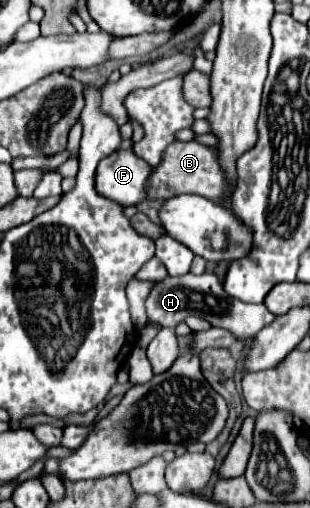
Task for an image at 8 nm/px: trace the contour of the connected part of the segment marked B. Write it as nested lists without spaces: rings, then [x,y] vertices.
[[[176,141],[164,151],[164,163],[152,171],[152,195],[148,195],[148,199],[166,201],[182,193],[202,195],[216,203],[222,203],[232,195],[232,183],[226,177],[226,171],[220,165],[220,153],[214,147],[206,147],[198,141]]]

